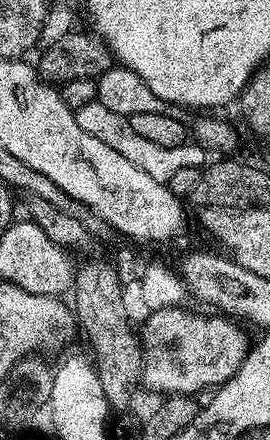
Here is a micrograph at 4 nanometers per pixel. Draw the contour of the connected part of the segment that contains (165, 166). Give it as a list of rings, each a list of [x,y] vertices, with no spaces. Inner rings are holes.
[[[98,102],[82,105],[74,114],[78,121],[78,129],[82,129],[82,133],[90,133],[90,137],[98,137],[98,141],[110,145],[110,149],[114,149],[115,152],[122,153],[122,157],[126,157],[126,161],[130,161],[130,165],[138,165],[138,169],[142,169],[142,173],[150,173],[150,177],[154,177],[154,181],[159,183],[167,185],[170,177],[174,177],[174,173],[178,173],[178,169],[205,166],[204,154],[206,151],[203,146],[189,141],[174,149],[162,149],[162,145],[153,145],[151,141],[144,140],[139,133],[134,133],[127,118],[119,116],[113,110],[106,109]]]

